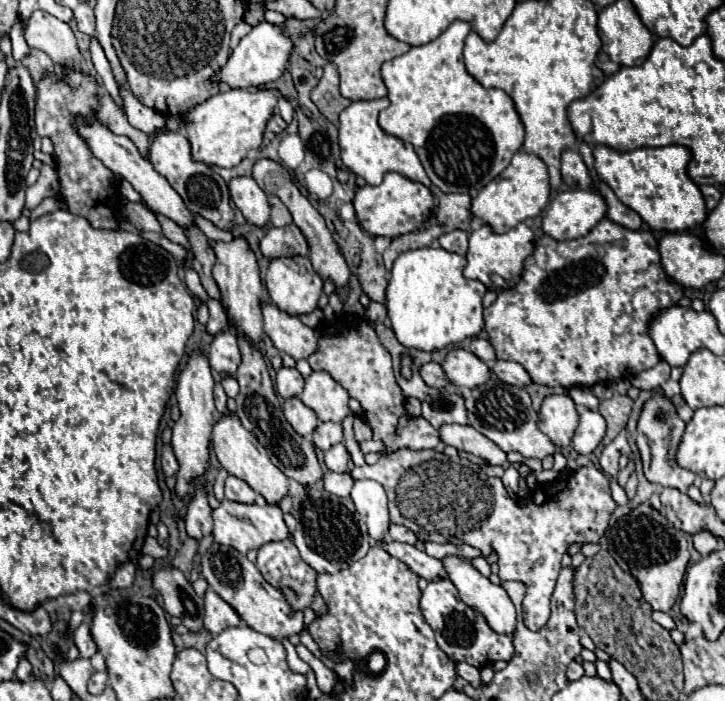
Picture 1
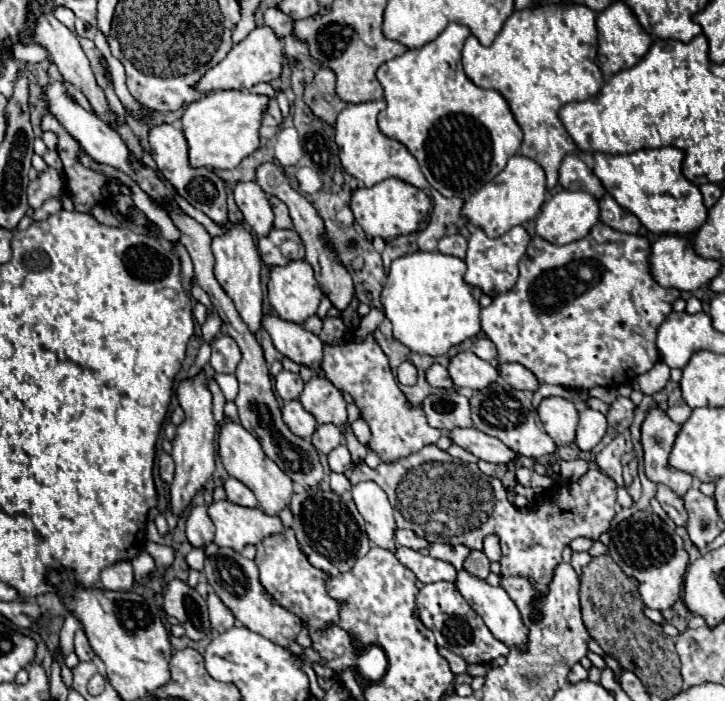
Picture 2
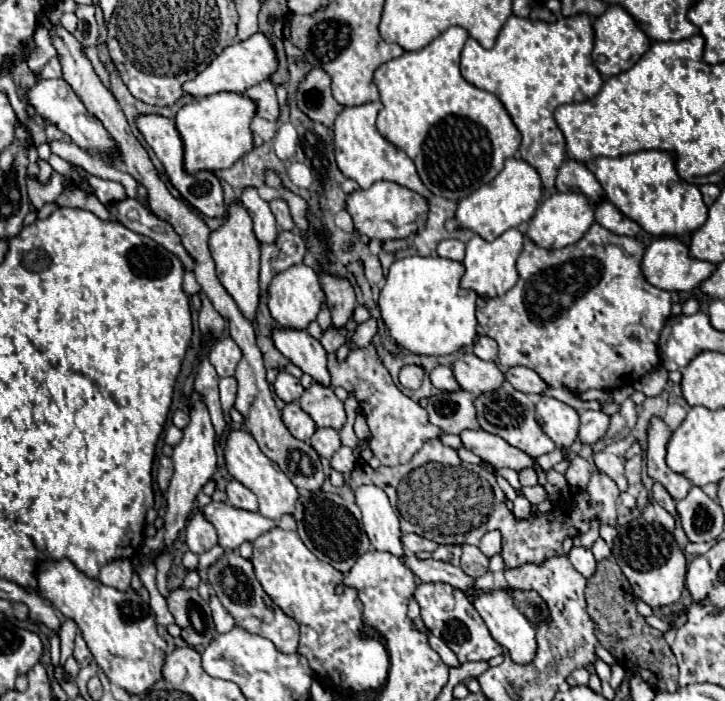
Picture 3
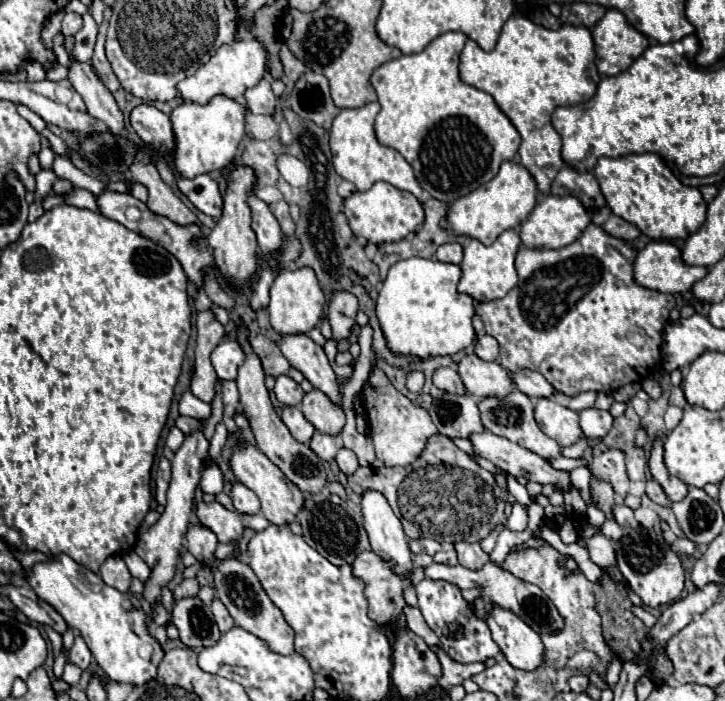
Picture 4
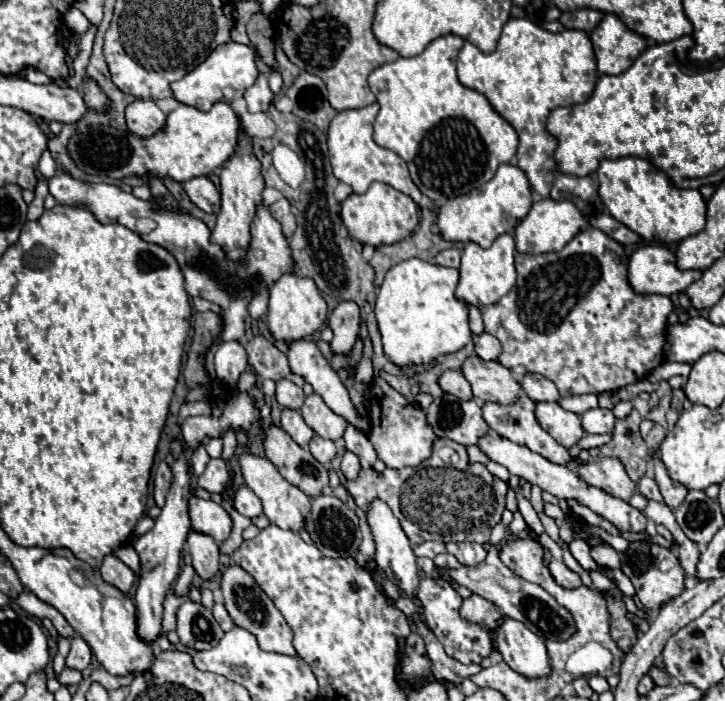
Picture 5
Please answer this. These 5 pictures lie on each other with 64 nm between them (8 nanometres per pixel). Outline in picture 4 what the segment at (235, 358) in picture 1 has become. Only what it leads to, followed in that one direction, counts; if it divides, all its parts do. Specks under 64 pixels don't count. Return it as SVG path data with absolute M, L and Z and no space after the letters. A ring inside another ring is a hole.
M234 338L222 340L212 352L212 366L220 380L234 380L242 362L244 362L244 352Z

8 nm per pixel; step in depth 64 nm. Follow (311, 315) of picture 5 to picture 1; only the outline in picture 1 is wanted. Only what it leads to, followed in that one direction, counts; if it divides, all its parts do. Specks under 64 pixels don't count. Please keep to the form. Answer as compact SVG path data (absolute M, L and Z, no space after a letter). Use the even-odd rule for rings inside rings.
M286 256L270 260L266 288L272 298L272 304L276 304L282 312L288 312L290 316L302 316L316 310L318 298L322 294L322 278L314 272L308 256Z

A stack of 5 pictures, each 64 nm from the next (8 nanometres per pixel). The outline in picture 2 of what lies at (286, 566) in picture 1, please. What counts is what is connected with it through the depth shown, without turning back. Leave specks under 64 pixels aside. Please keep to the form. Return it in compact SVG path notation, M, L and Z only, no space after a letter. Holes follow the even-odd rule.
M286 530L280 536L268 536L268 540L256 544L254 562L260 570L260 582L268 590L268 594L272 594L272 598L288 612L300 616L300 620L308 626L308 636L312 640L312 646L304 648L304 658L310 664L318 662L322 666L328 666L330 670L334 670L336 676L340 676L344 670L352 670L354 676L364 682L382 680L388 668L386 652L376 644L358 648L352 642L352 636L338 626L340 602L328 596L326 590L326 580L330 576L326 572L320 572L308 562L308 556L300 552L300 544L292 530Z

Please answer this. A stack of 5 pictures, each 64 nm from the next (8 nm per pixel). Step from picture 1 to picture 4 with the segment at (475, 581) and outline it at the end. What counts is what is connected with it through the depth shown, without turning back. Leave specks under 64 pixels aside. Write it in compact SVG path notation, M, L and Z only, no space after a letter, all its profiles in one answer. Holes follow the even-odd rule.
M494 606L486 616L486 624L494 642L514 668L532 672L544 662L544 644L540 636L516 614Z

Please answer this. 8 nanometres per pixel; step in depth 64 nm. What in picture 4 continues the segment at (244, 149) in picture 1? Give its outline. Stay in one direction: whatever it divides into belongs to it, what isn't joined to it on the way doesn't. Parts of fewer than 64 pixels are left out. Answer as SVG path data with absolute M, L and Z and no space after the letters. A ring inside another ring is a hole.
M216 96L204 106L194 102L176 106L170 114L174 132L174 150L170 154L170 164L174 172L180 178L194 178L198 174L222 170L232 164L238 152L238 142L244 136L244 110L244 106L226 96Z

